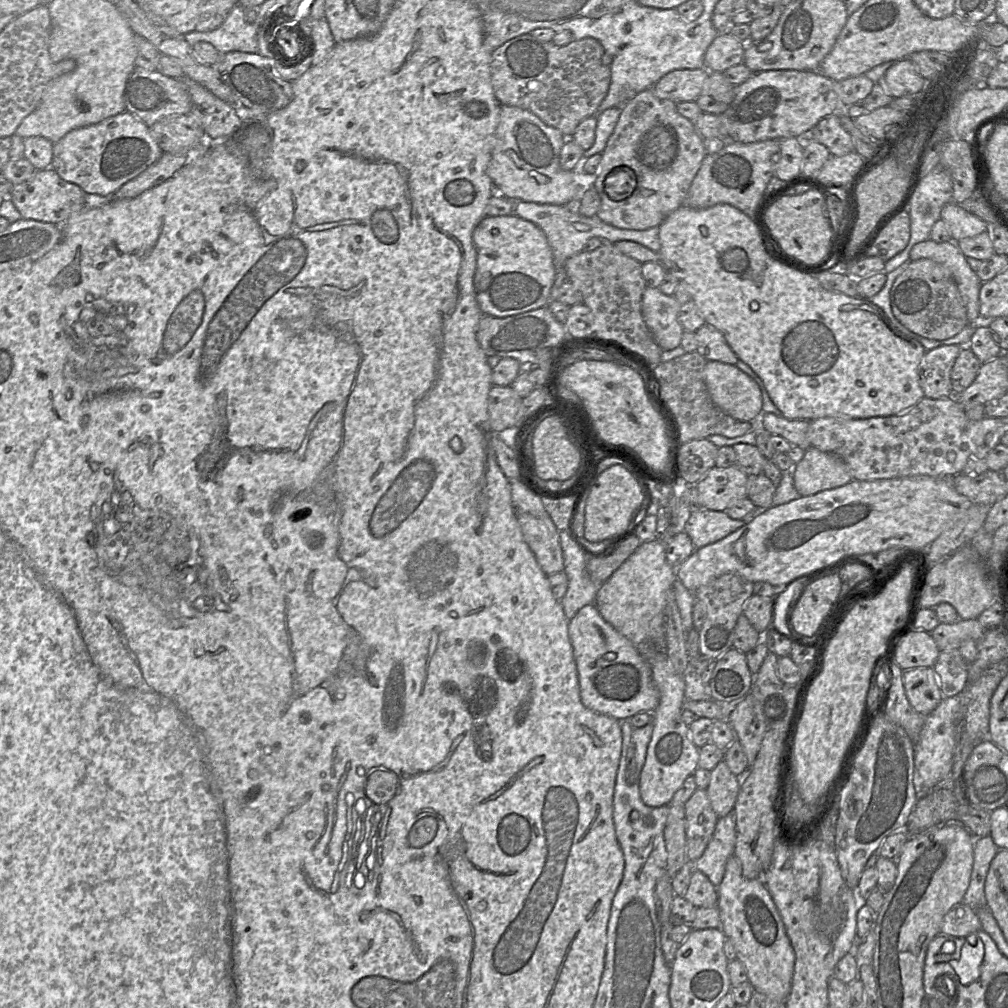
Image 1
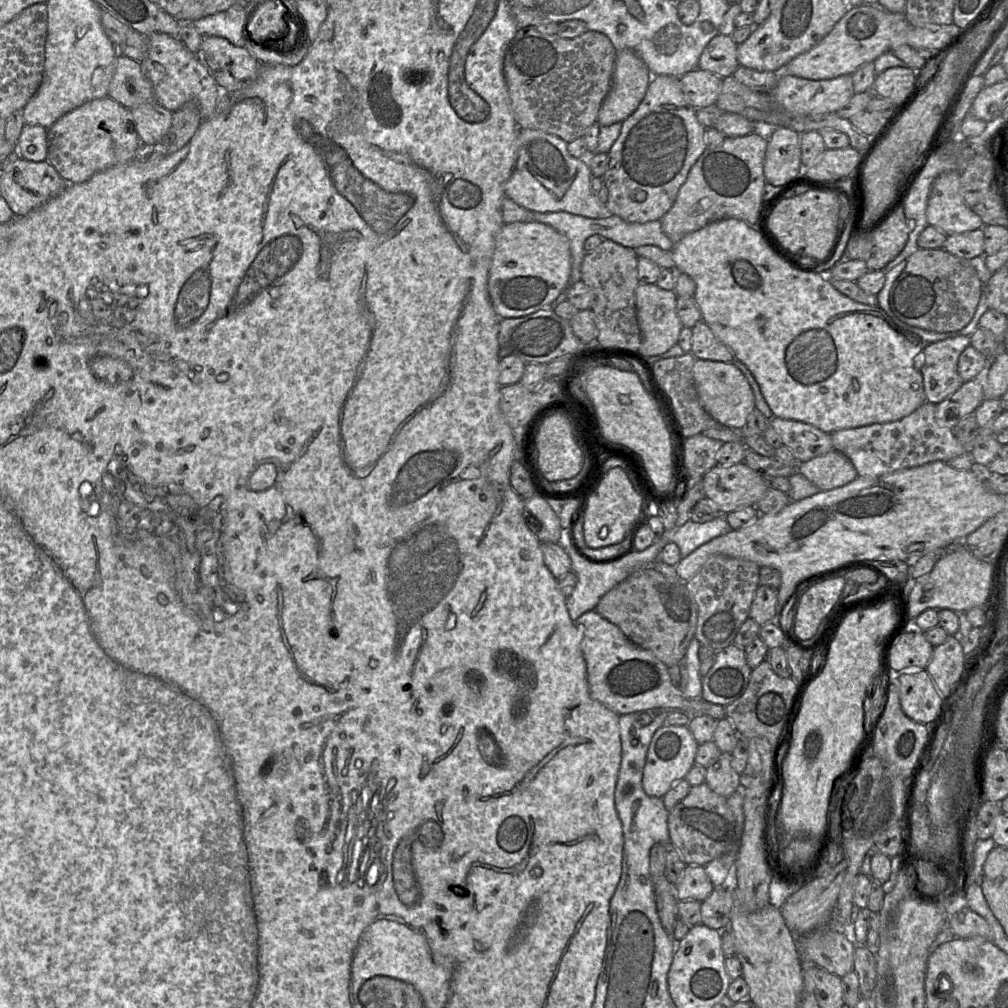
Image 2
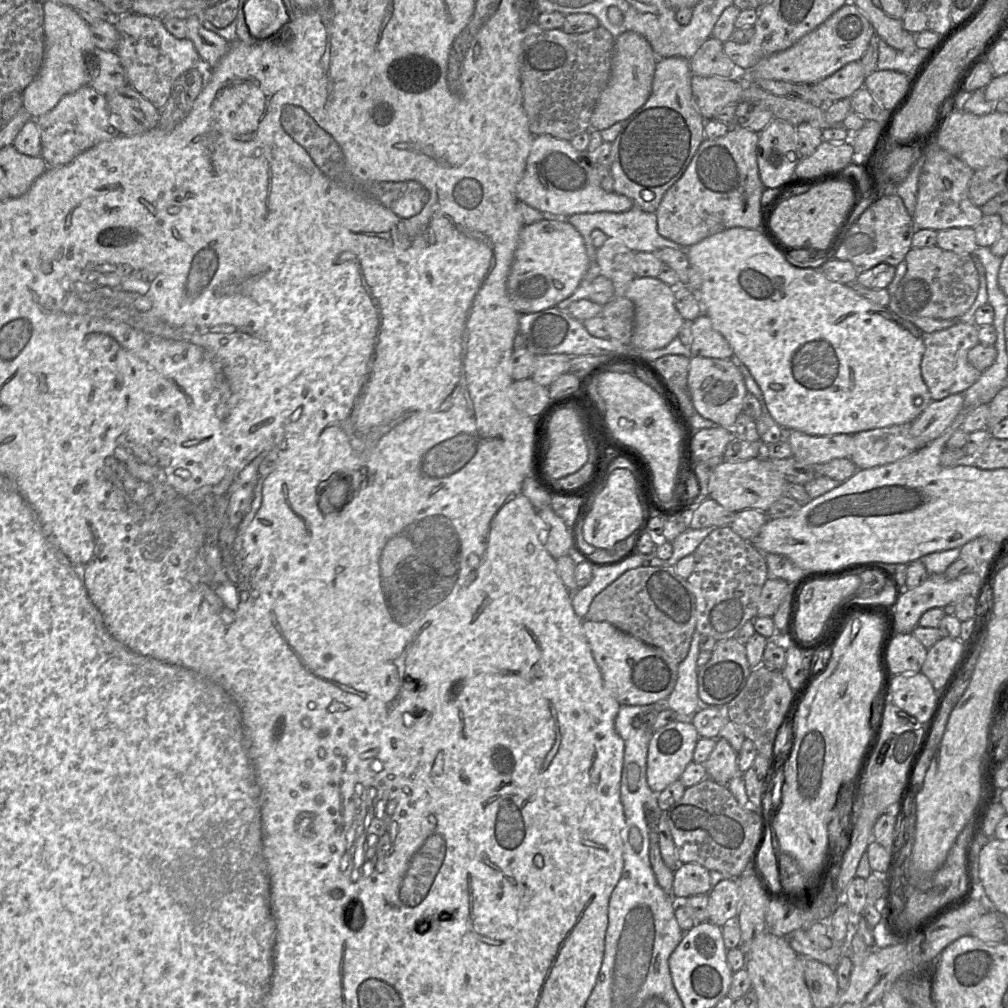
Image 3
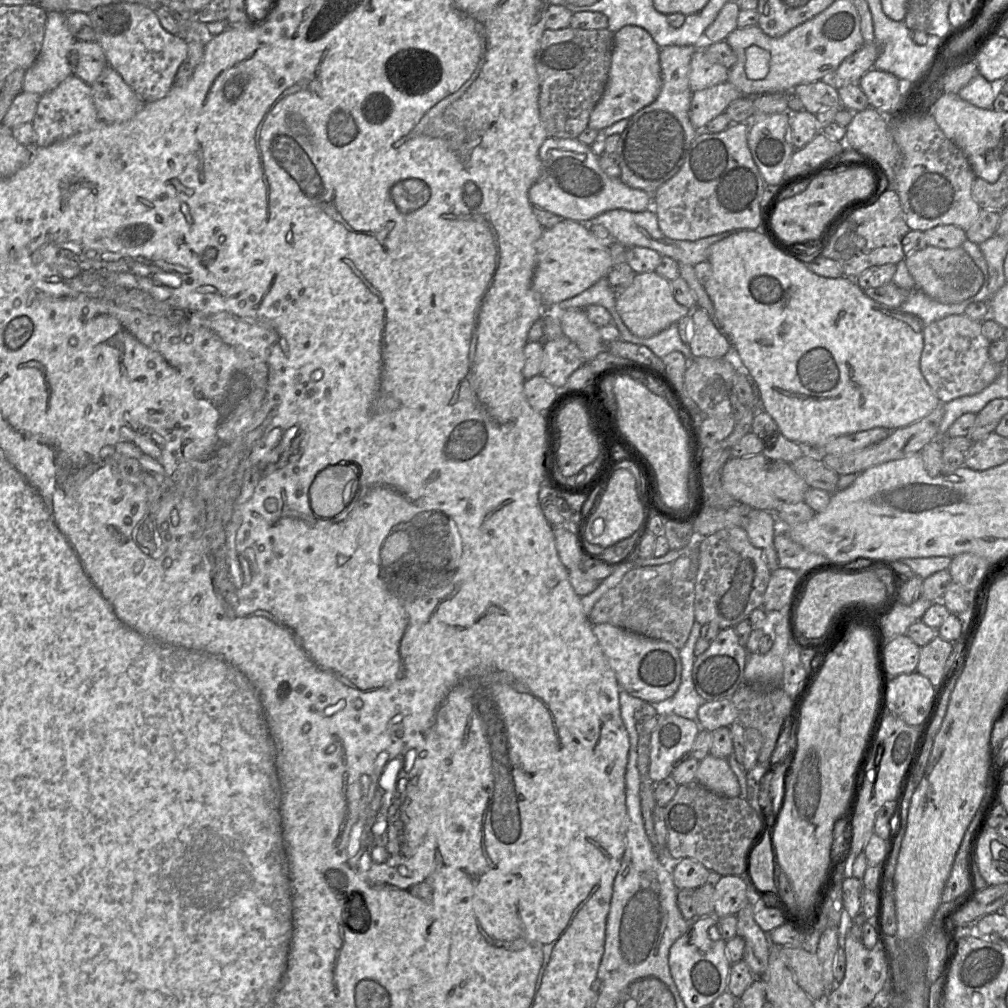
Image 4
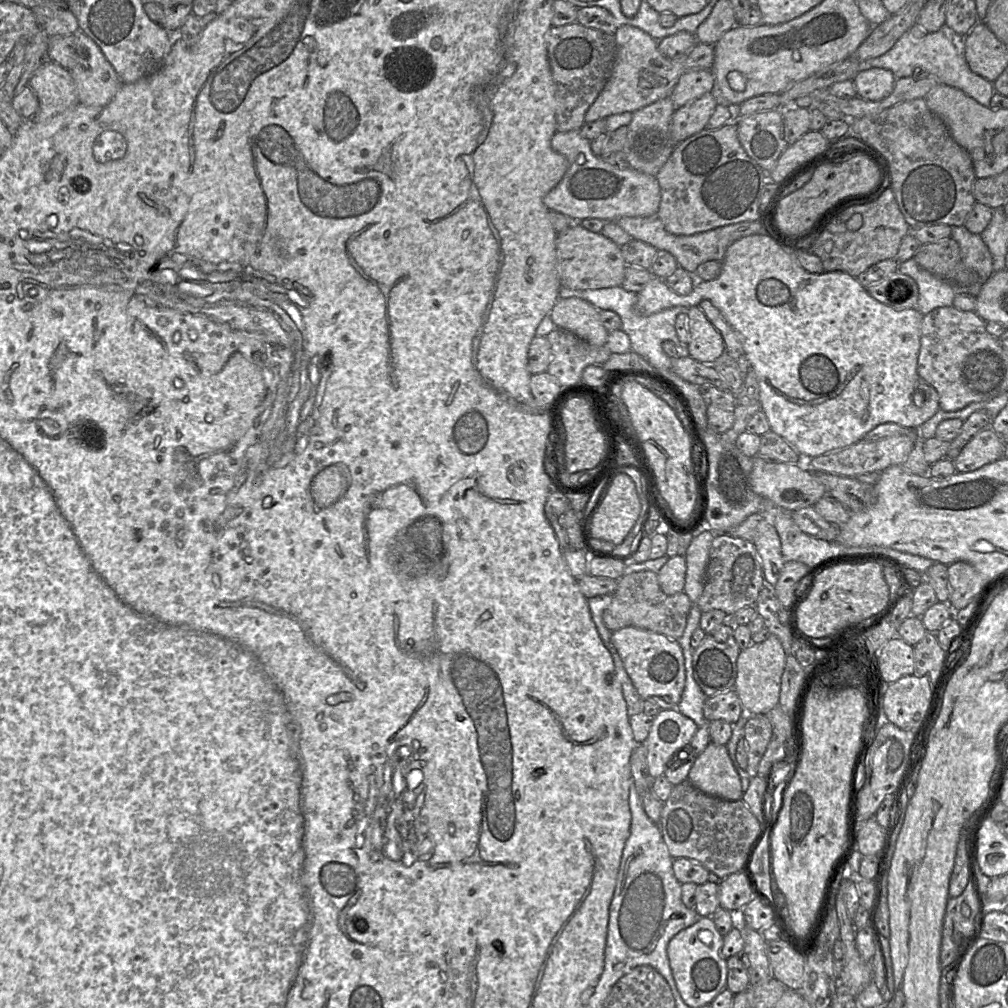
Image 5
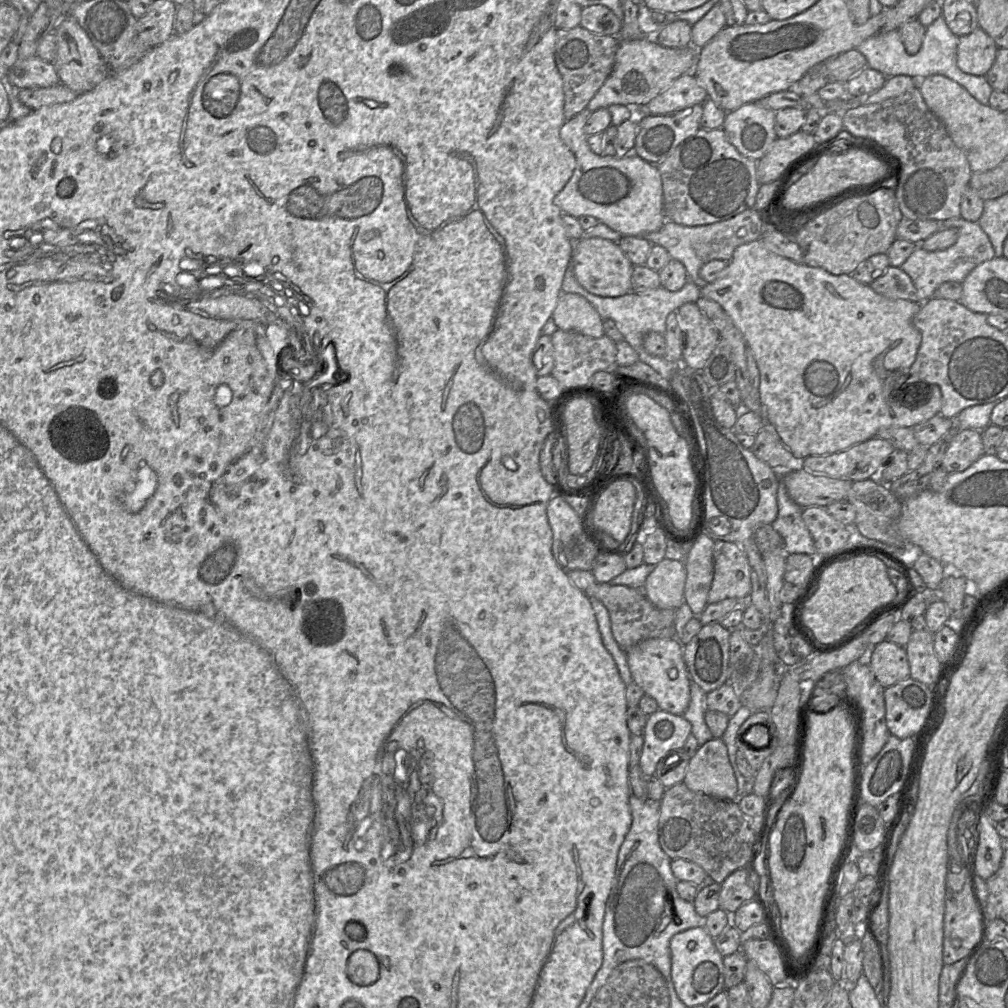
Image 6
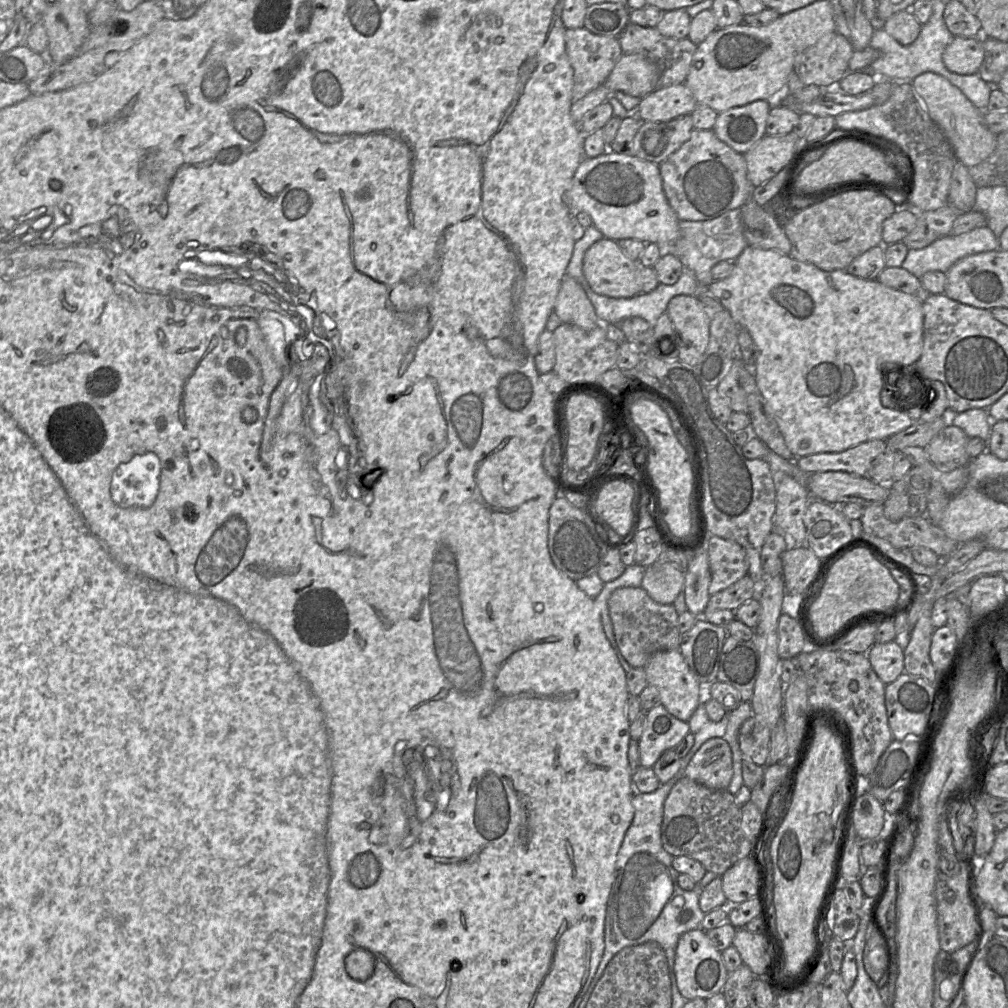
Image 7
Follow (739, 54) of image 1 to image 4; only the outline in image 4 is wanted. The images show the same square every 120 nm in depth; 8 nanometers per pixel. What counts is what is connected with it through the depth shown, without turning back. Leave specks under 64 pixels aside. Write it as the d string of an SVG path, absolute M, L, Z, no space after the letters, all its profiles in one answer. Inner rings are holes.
M698 47L690 62L689 85L692 92L703 90L728 80L728 68L711 61L704 49Z

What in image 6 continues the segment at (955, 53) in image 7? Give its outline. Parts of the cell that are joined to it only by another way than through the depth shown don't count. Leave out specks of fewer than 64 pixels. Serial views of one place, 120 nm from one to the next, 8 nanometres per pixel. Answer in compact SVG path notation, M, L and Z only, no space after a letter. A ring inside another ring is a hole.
M977 27L969 35L959 37L957 65L964 73L975 76L985 76L994 64L998 49L995 41L984 30Z

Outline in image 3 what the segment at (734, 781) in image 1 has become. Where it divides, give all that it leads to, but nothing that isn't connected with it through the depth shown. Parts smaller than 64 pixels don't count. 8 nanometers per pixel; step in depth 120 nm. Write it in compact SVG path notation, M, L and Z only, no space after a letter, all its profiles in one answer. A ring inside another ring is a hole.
M718 737L714 749L704 763L707 777L720 785L727 785L740 773L737 766L737 754L726 739Z

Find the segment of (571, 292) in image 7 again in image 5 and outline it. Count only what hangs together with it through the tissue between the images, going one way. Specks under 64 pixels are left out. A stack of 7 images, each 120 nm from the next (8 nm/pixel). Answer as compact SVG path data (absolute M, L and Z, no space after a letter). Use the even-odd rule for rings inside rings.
M579 298L559 299L549 315L554 325L568 330L594 346L605 346L608 331L599 318L599 309Z

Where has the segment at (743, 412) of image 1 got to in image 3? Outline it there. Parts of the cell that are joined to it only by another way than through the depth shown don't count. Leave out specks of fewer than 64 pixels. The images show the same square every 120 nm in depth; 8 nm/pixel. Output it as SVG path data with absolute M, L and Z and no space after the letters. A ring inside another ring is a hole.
M692 356L689 361L688 390L695 410L716 425L732 429L743 411L743 400L747 394L744 378L730 359Z

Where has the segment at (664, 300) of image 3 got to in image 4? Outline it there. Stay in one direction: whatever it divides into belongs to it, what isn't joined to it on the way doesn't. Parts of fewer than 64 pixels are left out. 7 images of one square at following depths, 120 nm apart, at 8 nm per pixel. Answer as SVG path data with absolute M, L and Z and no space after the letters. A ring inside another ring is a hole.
M655 271L635 274L631 285L617 296L616 310L630 332L640 338L650 338L659 334L682 317L690 315L691 311L674 299L671 281Z

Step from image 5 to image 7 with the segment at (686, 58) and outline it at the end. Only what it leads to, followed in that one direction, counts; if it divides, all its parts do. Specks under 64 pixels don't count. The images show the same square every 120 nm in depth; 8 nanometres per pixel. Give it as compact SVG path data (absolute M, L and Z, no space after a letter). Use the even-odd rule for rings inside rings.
M625 54L615 64L604 85L611 92L621 91L643 98L659 85L657 65L641 54Z

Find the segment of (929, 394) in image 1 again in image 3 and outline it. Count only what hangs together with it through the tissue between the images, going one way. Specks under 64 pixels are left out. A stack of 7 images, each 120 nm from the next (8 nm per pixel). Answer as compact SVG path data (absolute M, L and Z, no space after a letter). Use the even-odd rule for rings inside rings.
M958 323L949 328L925 334L925 352L921 360L921 375L932 400L939 401L971 387L981 372L967 359L971 348L979 344L978 326L975 323Z

